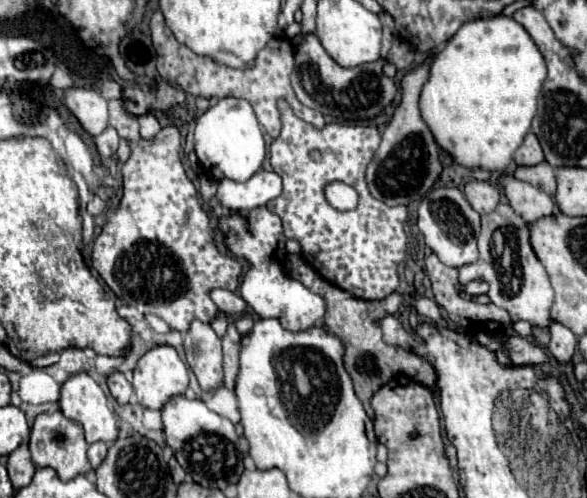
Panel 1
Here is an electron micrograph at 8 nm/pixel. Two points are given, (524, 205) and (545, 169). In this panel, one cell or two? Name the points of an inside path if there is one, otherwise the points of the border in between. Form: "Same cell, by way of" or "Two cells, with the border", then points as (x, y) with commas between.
Two cells, with the border (514, 175), (515, 179), (530, 183), (533, 187), (538, 187), (547, 195), (554, 197)

